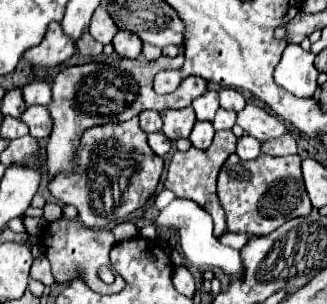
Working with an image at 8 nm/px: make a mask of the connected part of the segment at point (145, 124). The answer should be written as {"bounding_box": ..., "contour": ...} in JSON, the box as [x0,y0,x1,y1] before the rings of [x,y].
{"bounding_box":[139,111,161,133],"contour":[[[143,111],[139,115],[141,119],[141,129],[145,133],[153,133],[153,131],[161,131],[161,115],[157,111]]]}

